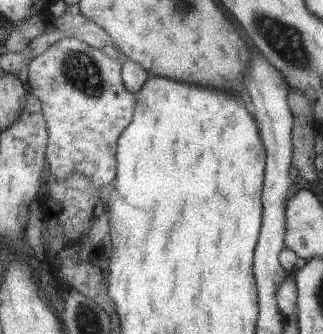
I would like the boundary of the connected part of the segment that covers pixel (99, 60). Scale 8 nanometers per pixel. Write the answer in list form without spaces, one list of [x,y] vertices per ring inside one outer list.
[[[62,39],[52,46],[49,46],[41,55],[32,59],[29,64],[29,74],[27,77],[28,92],[32,93],[39,100],[41,104],[43,115],[47,124],[47,131],[49,136],[48,146],[45,152],[48,166],[50,166],[50,174],[59,183],[67,181],[72,175],[85,176],[97,189],[104,189],[106,185],[113,182],[116,178],[117,171],[117,140],[120,138],[124,129],[130,124],[133,117],[135,107],[135,96],[127,91],[123,78],[121,77],[122,63],[117,60],[112,60],[106,53],[100,49],[92,48],[86,43],[78,39]]]

